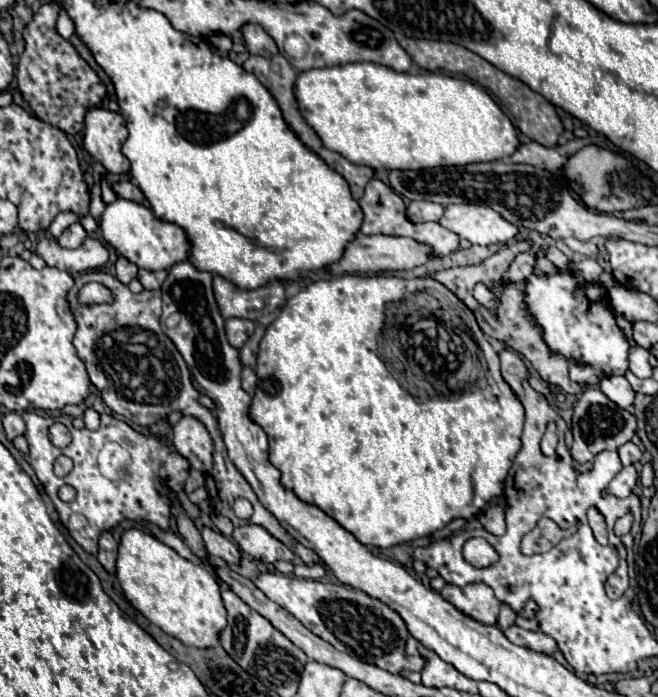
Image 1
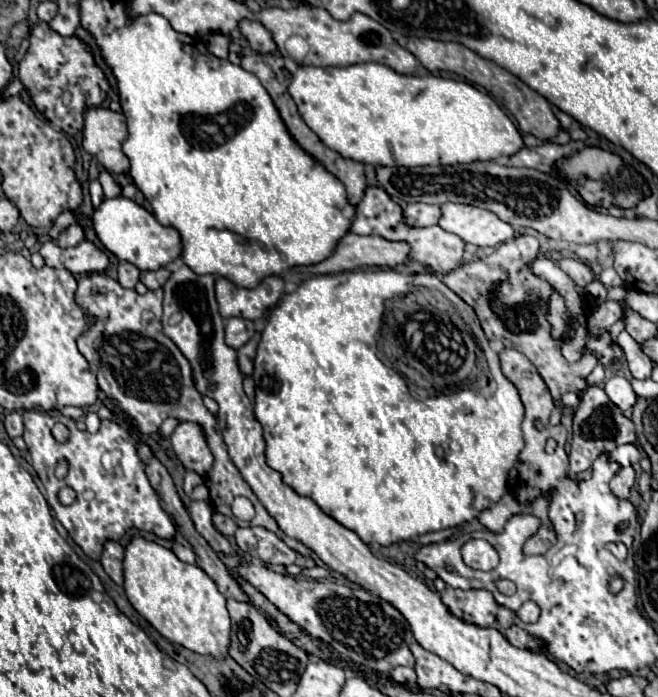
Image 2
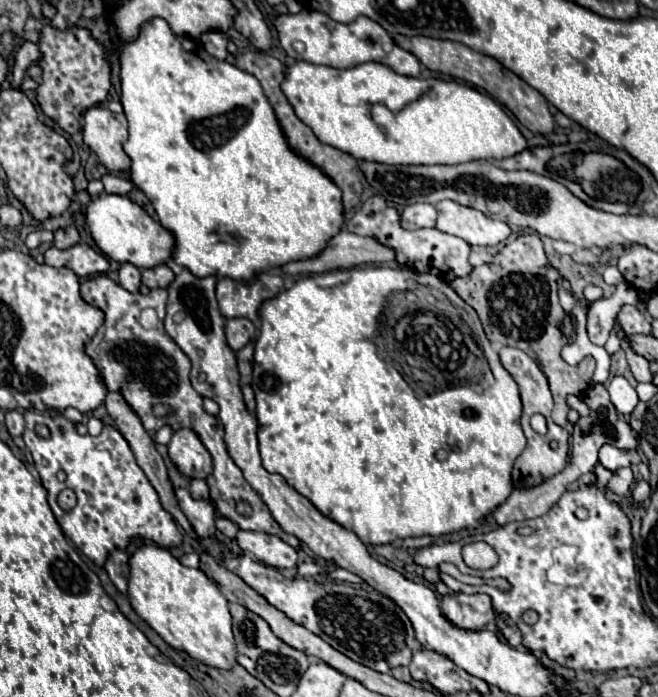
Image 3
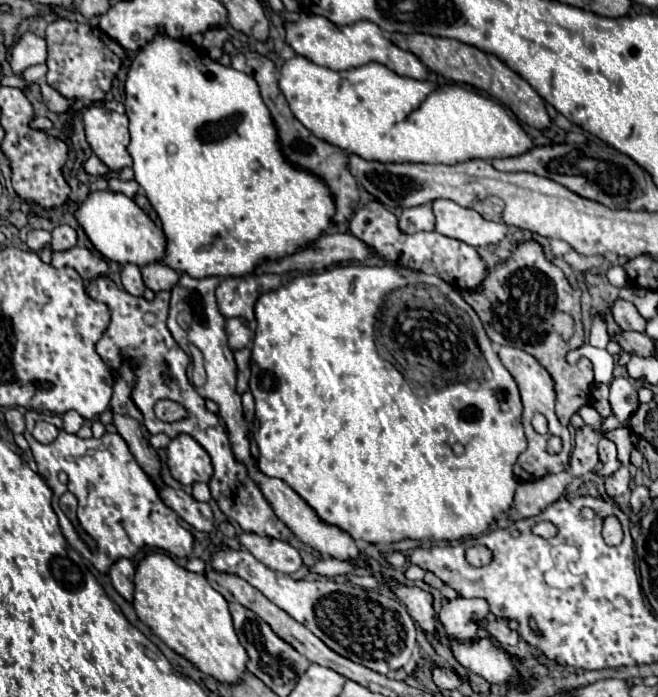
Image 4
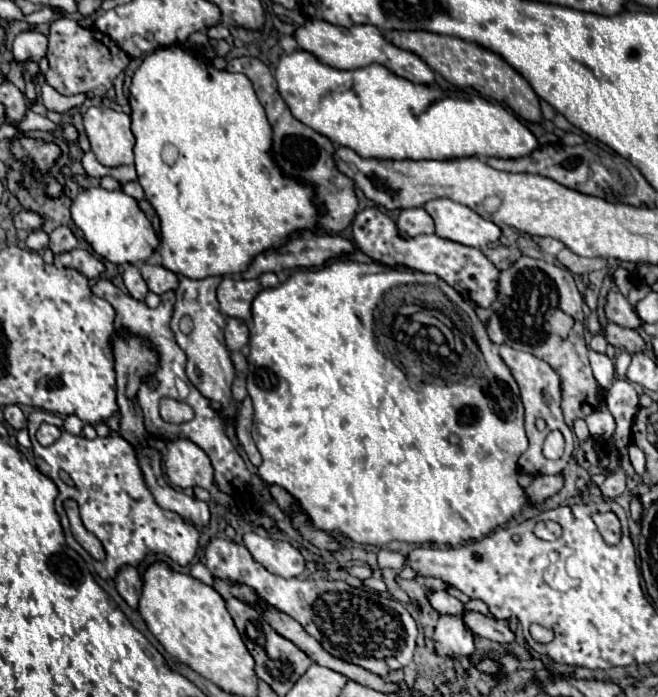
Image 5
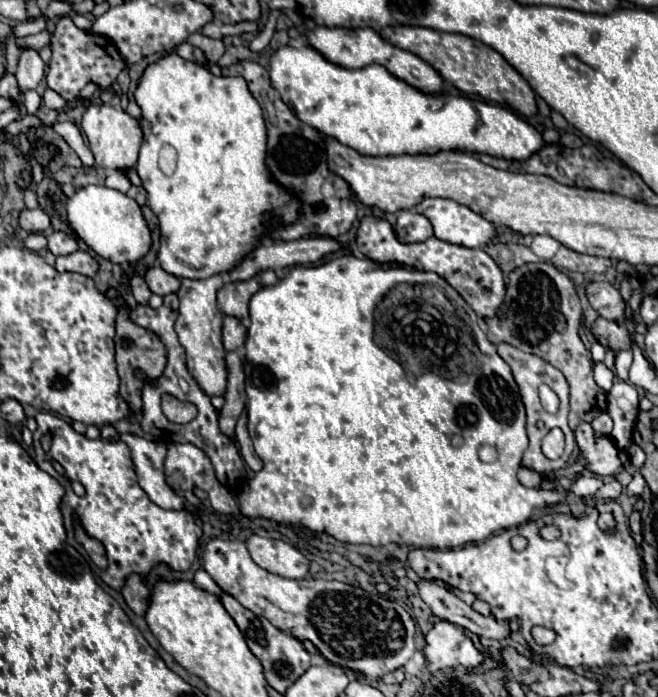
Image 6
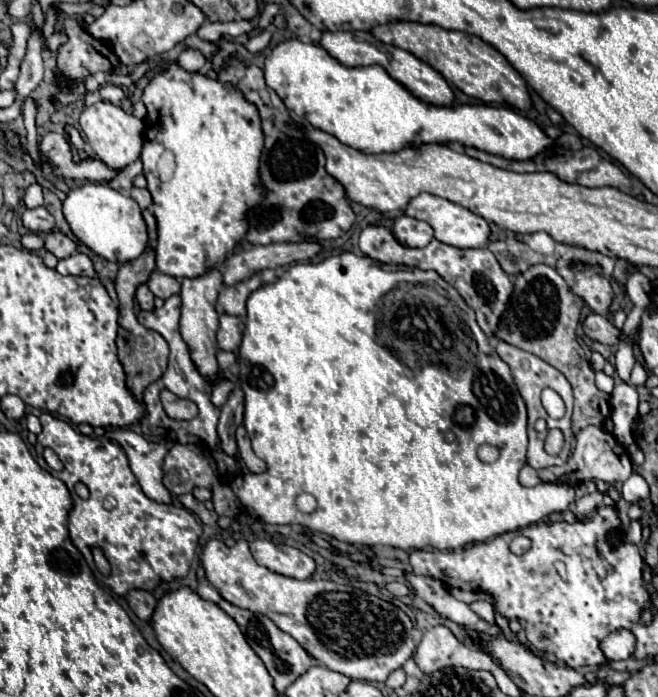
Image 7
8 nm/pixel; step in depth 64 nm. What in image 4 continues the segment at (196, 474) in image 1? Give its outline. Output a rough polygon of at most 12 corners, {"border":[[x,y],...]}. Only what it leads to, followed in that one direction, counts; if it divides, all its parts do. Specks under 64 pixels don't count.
{"border":[[164,488],[160,498],[194,530],[212,532],[214,518],[206,502],[182,489]]}

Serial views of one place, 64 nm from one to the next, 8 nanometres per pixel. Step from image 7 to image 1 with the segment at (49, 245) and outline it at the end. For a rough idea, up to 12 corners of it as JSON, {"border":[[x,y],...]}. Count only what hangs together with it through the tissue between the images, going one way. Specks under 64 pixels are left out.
{"border":[[76,222],[62,232],[58,244],[78,248],[86,238],[82,224]]}

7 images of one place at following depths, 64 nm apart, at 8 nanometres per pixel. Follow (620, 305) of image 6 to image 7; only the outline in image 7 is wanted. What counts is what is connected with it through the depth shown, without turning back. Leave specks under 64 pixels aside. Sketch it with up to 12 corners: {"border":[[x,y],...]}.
{"border":[[576,264],[572,292],[602,316],[614,290],[596,266]]}

